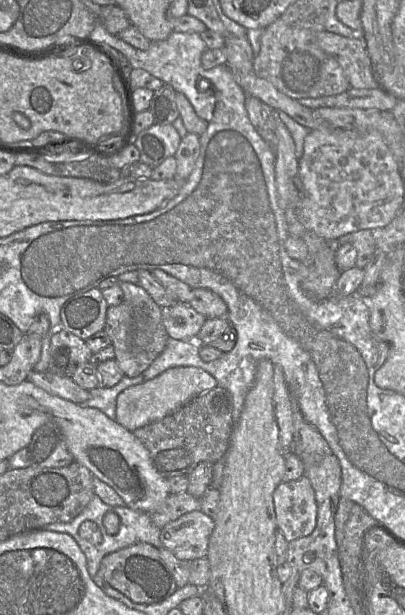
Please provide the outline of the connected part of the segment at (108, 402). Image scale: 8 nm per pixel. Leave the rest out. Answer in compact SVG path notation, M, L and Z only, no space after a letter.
M142 374L136 377L127 377L124 375L124 377L112 387L99 386L90 390L90 397L80 403L80 405L97 408L110 419L116 421L116 403L119 393L130 386L140 384L144 381L145 379Z

